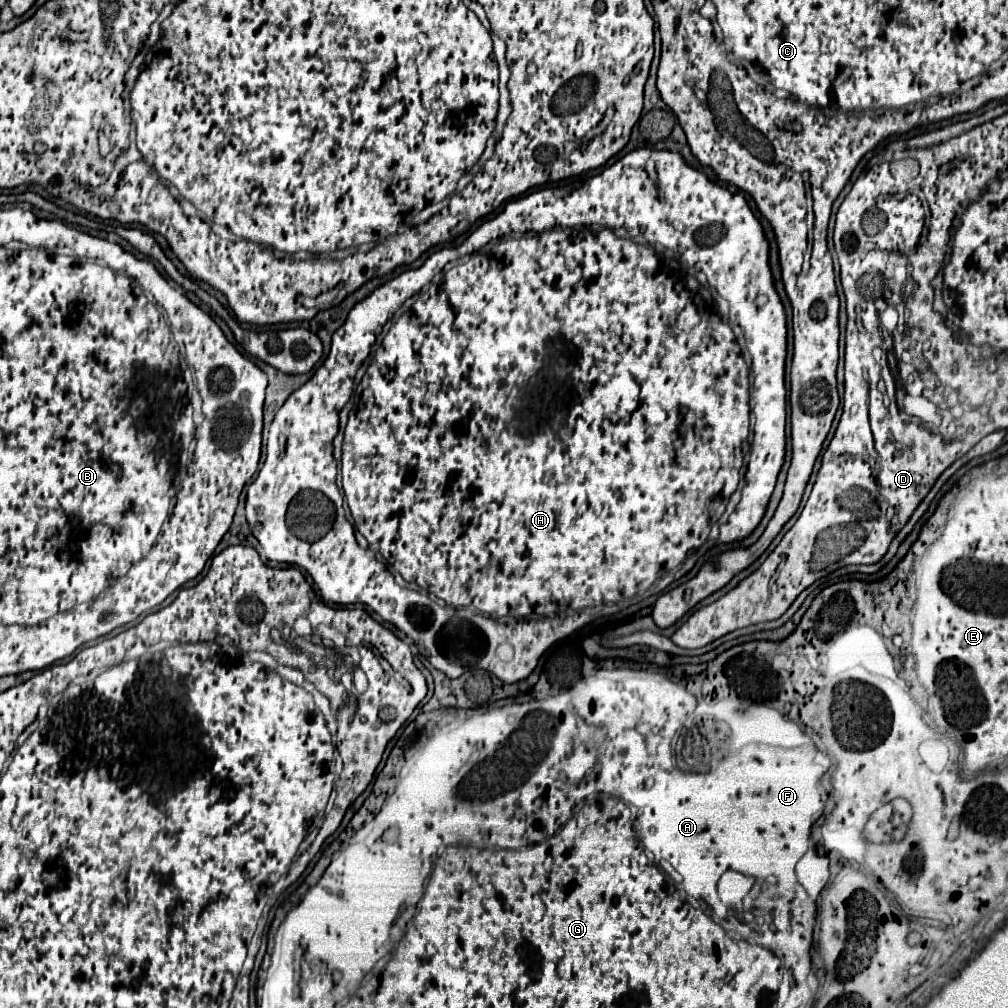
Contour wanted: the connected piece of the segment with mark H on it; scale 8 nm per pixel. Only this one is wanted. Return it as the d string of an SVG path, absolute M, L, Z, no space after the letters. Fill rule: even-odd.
M635 149L635 151L631 151L631 153L627 153L627 155L625 155L625 157L621 157L621 159L619 159L619 161L615 161L615 163L613 163L613 165L611 165L611 167L607 167L607 169L605 169L605 171L603 171L603 173L599 173L599 175L595 175L595 177L589 177L589 179L585 179L585 181L583 181L583 185L579 185L579 187L573 187L573 185L561 185L561 187L547 187L547 189L541 189L541 191L535 191L535 193L531 193L531 195L527 195L527 197L523 197L523 199L519 199L519 201L511 201L511 203L509 203L509 205L507 205L507 207L505 207L505 209L503 209L503 211L501 211L501 213L499 213L499 214L498 214L498 215L497 215L497 216L496 216L496 217L495 217L495 218L493 218L493 219L492 219L492 220L490 220L490 221L486 221L486 222L485 222L485 223L483 223L483 224L482 224L482 225L481 225L481 226L480 226L480 227L479 227L479 228L477 228L477 229L476 229L476 230L475 230L475 231L473 231L473 232L472 232L472 233L471 233L471 234L470 234L470 235L469 235L469 237L468 237L468 238L467 238L467 239L466 239L466 240L465 240L465 241L464 241L464 242L463 242L463 244L461 244L461 245L458 245L458 246L453 246L453 247L446 247L446 248L444 248L444 249L442 249L442 250L440 250L440 251L439 251L439 253L435 253L435 255L433 255L433 257L431 257L431 261L429 261L429 263L425 263L425 265L423 265L423 267L419 267L419 269L411 269L411 271L405 271L405 273L401 273L401 275L397 275L397 277L395 277L395 279L391 279L391 281L387 281L387 283L385 283L385 285L381 285L381 287L379 287L379 289L375 289L375 291L373 291L373 293L371 293L371 295L369 295L369 297L365 297L365 299L363 299L363 301L359 301L359 303L357 303L357 305L355 305L355 307L353 307L353 309L351 309L351 313L349 313L349 317L347 317L347 321L345 321L345 323L343 323L343 325L341 325L341 327L339 327L339 329L337 329L337 331L335 331L335 333L333 333L333 345L331 345L331 353L329 353L329 355L327 355L327 359L325 359L325 363L323 363L323 365L321 365L321 367L319 367L319 369L317 369L317 371L315 371L315 375L313 375L313 377L311 377L311 379L309 379L309 381L307 381L307 383L305 383L305 385L303 385L303 387L299 387L299 389L297 389L297 391L293 391L293 393L291 393L291 397L289 397L289 399L287 399L287 401L285 401L285 405L283 405L283 407L281 407L281 409L279 409L279 411L277 411L277 413L276 413L276 414L275 414L275 419L273 419L273 421L272 421L272 423L271 423L271 425L270 425L270 429L269 429L269 439L268 439L268 442L267 442L267 459L265 459L265 463L263 463L263 467L261 467L261 469L259 469L259 475L257 475L257 479L255 479L255 483L251 483L251 485L249 485L249 489L247 489L247 503L245 503L245 509L247 509L247 521L249 521L249 527L251 527L251 531L253 531L253 535L255 535L255 537L257 537L257 539L259 539L259 543L261 543L261 547L263 547L263 553L265 553L265 557L267 557L267 559L268 559L268 560L269 560L269 561L271 561L271 562L273 562L273 563L291 563L291 565L299 565L299 567L303 567L303 569L305 569L305 571L309 571L309 575L311 575L311 577L313 577L313 581L315 581L315 583L317 583L317 587L319 587L319 591L321 591L321 595L323 595L323 599L325 599L325 601L331 601L331 603L335 603L335 604L339 604L339 605L350 605L350 606L351 606L351 605L355 605L355 604L361 604L361 603L362 603L362 604L364 604L364 605L366 605L366 606L368 606L368 607L370 607L370 609L371 609L371 610L373 610L373 612L374 612L374 613L376 613L376 614L377 614L377 615L378 615L378 616L379 616L379 618L381 618L381 619L383 619L383 621L387 621L387 623L391 623L391 624L392 624L392 625L395 625L395 627L397 627L397 629L401 629L401 631L403 631L403 633L405 633L405 635L407 635L407 637L409 637L409 639L413 639L413 643L415 643L415 645L419 645L419 647L421 647L421 649L423 649L423 651L425 651L425 657L427 657L427 659L429 659L429 661L431 661L431 665L433 665L433 667L435 667L435 669L439 669L439 671L443 671L443 673L445 673L445 675L447 675L447 677L449 677L449 679L457 679L457 677L459 677L459 675L461 675L461 673L465 673L465 671L469 671L469 669L485 669L485 671L489 671L489 673L493 673L493 675L497 675L497 677L499 677L499 679L501 679L501 681L503 681L503 683L515 683L515 681L521 681L521 679L525 679L525 677L527 677L527 675L529 675L529 673L531 673L531 671L533 671L533 669L535 669L535 665L537 665L537 661L539 661L539 657L541 657L541 655L543 655L543 653L545 653L545 651L547 651L547 649L549 649L549 647L551 647L551 645L553 645L553 643L555 643L555 641L561 641L561 639L565 639L565 637L569 637L569 635L571 635L571 633L575 633L575 631L579 631L579 629L581 629L581 627L583 627L583 625L587 625L587 623L591 623L591 621L593 621L593 615L587 615L587 613L579 613L579 615L577 615L577 617L575 617L575 619L571 619L571 617L567 617L567 619L563 619L563 621L561 621L561 617L552 617L552 616L554 616L554 615L555 615L555 614L553 614L553 613L562 613L562 612L564 612L564 606L568 606L568 607L571 607L571 608L573 608L573 609L583 609L583 607L595 607L595 605L603 605L603 603L617 603L617 601L623 601L623 599L627 599L627 597L633 597L633 595L635 595L635 593L639 593L639 591L643 591L643 589L647 589L647 587L649 587L649 585L651 585L651 583L653 583L653 581L655 581L655 579L659 579L659 577L661 577L661 575L663 575L663 573L667 573L667 571L671 571L671 569L675 569L675 567L677 567L677 565L679 565L679 563L681 563L681 561L685 561L685 557L687 557L687 555L689 555L689 551L693 551L693 549L697 549L697 547L701 547L701 545L703 545L703 541L705 541L705 539L707 539L707 535L709 535L709 529L711 529L711 525L713 525L713 521L717 521L717 519L719 519L719 515L721 515L721 513L723 513L723 511L725 511L725 505L727 505L727 499L729 499L729 495L731 495L731 493L733 493L733 491L735 491L735 489L737 489L737 483L739 483L739 469L741 469L741 465L743 465L743 457L745 457L745 453L747 453L747 451L749 451L749 441L747 441L747 437L749 437L749 411L751 411L751 409L749 409L749 369L747 369L747 365L745 365L745 361L743 361L743 359L741 359L741 353L739 353L739 345L737 345L737 343L735 343L735 335L733 335L733 331L731 331L731 327L729 327L729 323L727 323L727 319L725 319L725 317L723 317L723 315L721 315L721 311L719 311L719 307L717 307L717 299L715 299L715 294L718 294L718 295L720 295L720 296L721 296L721 297L725 297L725 299L727 299L727 303L729 303L729 309L731 309L731 311L729 311L729 317L731 317L731 323L735 323L735 325L739 325L739 327L741 327L741 329L743 329L743 333L745 333L745 343L746 343L746 346L747 346L747 349L749 349L749 353L751 353L751 375L753 375L753 383L751 383L751 397L753 397L753 399L755 399L755 405L753 405L753 413L755 413L755 429L753 429L753 433L755 433L755 435L753 435L753 445L751 445L751 459L749 459L749 465L747 465L747 483L745 483L745 487L743 487L743 495L741 495L741 501L739 501L739 503L737 503L737 507L735 507L735 511L733 511L733 513L731 513L731 515L729 515L729 519L727 519L727 523L723 523L723 525L719 525L719 537L721 537L721 541L737 541L737 539L743 539L743 537L745 537L745 535L749 535L749 533L751 533L751 531L753 531L753 529L755 529L755 527L757 527L757 525L759 525L759 521L761 521L761 517L763 517L763 513L765 513L765 507L767 507L767 501L769 501L769 497L771 497L771 493L773 493L773 487L775 487L775 479L777 479L777 475L779 475L779 469L781 469L781 465L783 465L783 461L785 461L785 355L787 355L787 327L785 327L785 309L783 309L783 305L781 305L781 299L779 299L779 295L777 295L777 291L775 291L775 285L773 285L773 277L771 277L771 269L769 269L769 243L767 243L767 239L765 239L765 235L763 235L763 229L761 229L761 223L759 223L759 221L757 221L757 217L755 217L755 215L753 215L753 211L751 211L751 209L749 209L749 205L747 205L747 201L745 201L745 197L743 197L743 193L739 193L739 191L733 191L733 189L731 189L731 187L725 187L725 185L721 185L721 183L717 183L717 181L713 181L713 179L711 179L711 177L709 177L709 175L707 175L707 173L703 173L703 171L697 171L697 169L693 169L693 167L689 167L689 165L687 165L687 163L685 163L685 161L683 161L683 157L681 157L681 155L679 155L679 153L675 153L675 151L655 151L655 149ZM465 255L469 255L469 261L467 261L467 263L463 263L463 265L455 265L455 267L453 267L453 269L449 269L449 271L445 271L445 267L447 267L447 263L453 263L453 261L457 261L457 259L459 259L459 257L465 257ZM695 273L705 273L705 275L707 275L707 281L709 281L709 285L711 285L711 287L715 287L715 289L711 289L711 287L709 287L709 285L705 285L705 283L699 283L699 281L697 281L697 277L695 277ZM415 293L417 293L417 295L419 295L419 299L417 299L417 301L415 301L415 305L413 305L413 309L411 309L411 311L409 311L409 313L405 313L405 315L403 315L403 317L401 317L401 319L399 319L399 321L397 321L397 323L393 323L393 327L391 327L391 331L389 331L389 333L387 333L387 335L385 335L385 339L383 339L383 343L381 343L381 347L379 347L379 349L377 349L377 353L375 353L375 350L373 350L373 351L372 351L372 352L371 352L371 347L373 347L373 341L377 341L377 335L379 335L379 333L381 333L381 329L383 329L383 325L385 325L385 323L387 323L387 321L389 321L389 319L391 319L391 317L393 317L393 315L395 315L395 313L397 313L397 311L399 311L399 307L401 307L401 305L403 305L403 303L405 303L405 301L407 301L407 299L409 299L409 297L411 297L411 295L415 295ZM355 373L356 373L356 375L364 375L364 374L365 374L365 377L363 377L363 379L361 379L361 383L359 383L359 385L357 385L357 389L355 389L355 395L353 395L353 407L351 407L351 413L349 413L349 415L348 415L348 413L347 413L347 412L348 412L348 410L349 410L349 408L346 408L346 409L345 409L345 410L344 410L344 412L346 412L346 413L345 413L345 415L342 415L342 414L341 414L341 413L339 413L339 411L341 411L341 409L343 409L343 407L345 407L345 405L347 405L347 401L349 401L349 397L351 397L351 393L353 393L353 379L355 379ZM341 475L343 475L343 491L345 491L345 497L347 497L347 503L349 503L349 509L351 509L351 515L353 515L353 519L355 519L355 525L357 525L357 531L361 531L361 533L363 533L363 535L365 535L365 539L367 539L367 541L369 541L369 547L371 547L371 549L373 549L373 551L377 551L377 553L381 553L381 555L383 555L383 557L385 557L385 560L384 560L384 559L382 559L382 561L383 561L383 562L385 562L385 561L387 561L387 563L389 563L389 565L391 565L391 567L393 567L393 569L395 569L395 571L397 571L397 573L401 573L401 577L403 577L403 579L405 579L405 581L411 581L411 583L417 583L417 585L419 585L419 587L421 587L421 589L425 589L425 591L427 591L427 593L445 593L445 597L453 597L453 601L457 601L457 597L469 597L469 601L473 601L473 605L481 605L481 609L489 609L489 615L495 615L495 617L503 617L503 618L501 618L501 619L500 619L500 621L497 621L497 619L493 619L493 617L489 617L489 615L483 615L483 613L475 613L475 611L473 611L473 613L471 613L471 611L467 611L467 609L465 609L465 611L461 611L461 609L459 609L459 607L451 607L451 605L445 605L445 607L441 607L441 605L439 605L439 603L435 603L435 602L434 602L434 601L432 601L432 600L431 600L431 599L430 599L430 598L429 598L429 596L428 596L428 594L426 594L426 593L425 593L425 592L422 592L422 593L421 593L421 591L411 591L411 589L403 589L403 587L399 587L399 585L395 585L395 579L393 579L393 575L391 575L391 573L389 573L389 571L387 571L387 567L385 567L385 565L383 565L383 563L381 563L381 561L377 561L377 559L375 559L375 553L373 553L373 551L367 551L367 549L363 549L363 547L359 547L359 544L362 544L362 545L365 545L365 544L367 544L367 543L366 543L366 542L365 542L365 539L364 539L364 538L363 538L363 537L362 537L362 538L360 538L360 542L359 542L359 540L358 540L358 543L357 543L357 536L356 536L356 535L355 535L355 527L353 527L353 523L351 523L351 521L347 521L347 519L345 519L345 509L343 509L343 495L341 495L341 493L339 493L339 489L340 489L340 490L342 490L342 477L341 477ZM427 605L428 605L428 607L429 607L429 610L430 610L430 613L433 613L433 617L432 617L432 618L431 618L431 617L430 617L430 618L429 618L429 613L425 613L425 606L427 606ZM505 615L513 615L513 617L531 617L531 615L539 615L539 617L533 617L533 619L514 619L514 618L513 618L513 617L505 617ZM465 617L467 617L467 619L469 619L469 621L471 621L471 623L473 623L473 625L451 625L451 623L453 623L453 621L455 621L455 619L465 619Z

